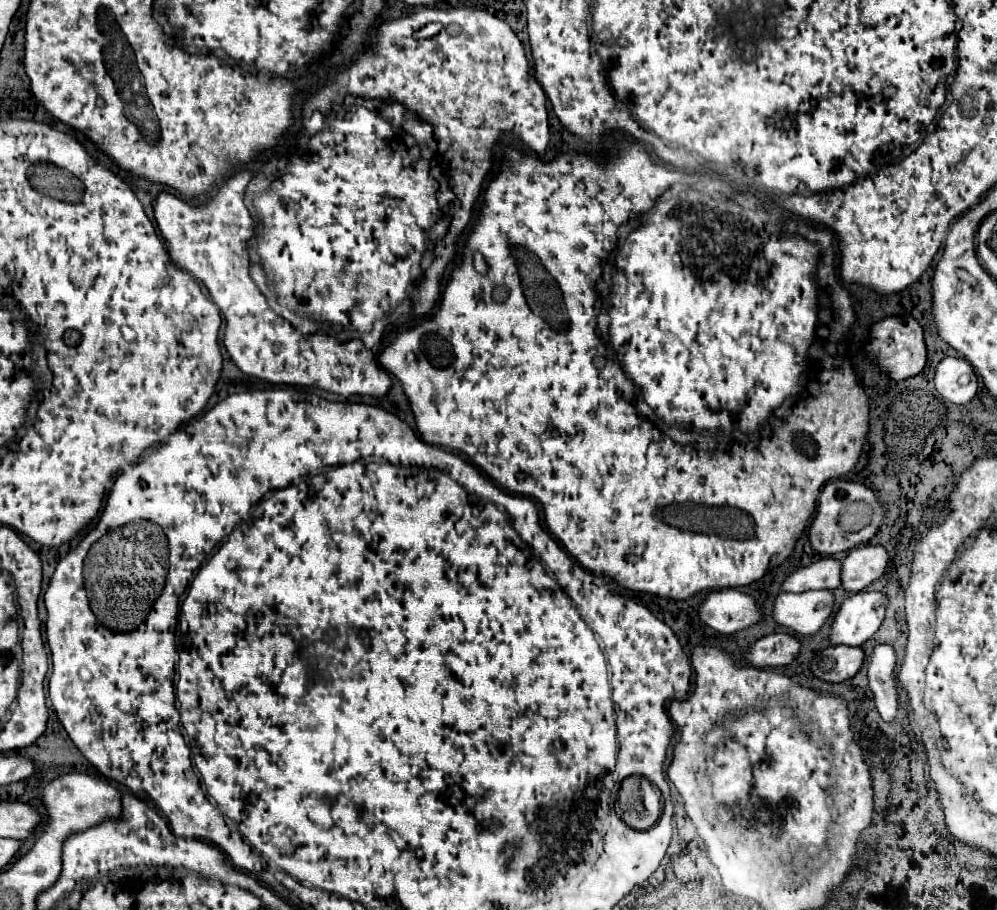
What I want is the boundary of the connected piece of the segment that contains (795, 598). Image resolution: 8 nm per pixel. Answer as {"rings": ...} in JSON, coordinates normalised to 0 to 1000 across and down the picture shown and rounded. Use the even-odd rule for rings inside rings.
{"rings":[[[811,648],[803,653],[783,651],[777,657],[775,679],[779,686],[793,690],[799,699],[817,697],[838,670],[838,653],[834,648]]]}

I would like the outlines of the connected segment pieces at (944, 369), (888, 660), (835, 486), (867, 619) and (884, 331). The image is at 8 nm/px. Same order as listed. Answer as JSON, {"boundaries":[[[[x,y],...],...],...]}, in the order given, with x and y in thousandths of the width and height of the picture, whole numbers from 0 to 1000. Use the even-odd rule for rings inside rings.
{"boundaries":[[[[946,393],[938,409],[942,433],[956,444],[970,444],[980,433],[980,411],[966,393]]],[[[884,708],[876,714],[872,725],[872,756],[878,763],[878,776],[888,793],[898,793],[900,776],[902,776],[902,763],[900,763],[900,723],[898,714],[892,708]]],[[[834,527],[825,534],[823,538],[823,545],[821,545],[821,560],[819,560],[819,567],[813,576],[813,582],[811,582],[811,593],[813,593],[813,600],[821,607],[821,609],[827,609],[827,611],[836,611],[836,609],[844,609],[844,607],[850,607],[862,598],[868,598],[872,596],[884,580],[886,576],[886,569],[888,569],[888,554],[882,552],[880,543],[876,543],[876,538],[872,538],[870,534],[866,532],[858,532],[858,530],[850,530],[850,527]],[[856,549],[870,549],[876,560],[878,560],[878,569],[876,569],[876,576],[872,576],[870,580],[866,580],[864,585],[848,585],[844,578],[842,578],[842,565],[846,560],[846,556],[850,552],[856,552]]],[[[862,651],[852,655],[836,679],[834,708],[864,710],[872,703],[888,681],[890,659],[892,657],[884,651]]],[[[908,347],[908,349],[890,349],[890,352],[886,352],[886,354],[882,354],[882,356],[876,358],[870,387],[880,391],[882,402],[884,402],[886,407],[890,407],[894,415],[906,418],[906,415],[918,413],[918,411],[922,411],[922,409],[926,407],[926,402],[928,402],[928,391],[930,391],[928,371],[926,371],[926,360],[924,360],[924,356],[922,356],[918,349],[914,349],[914,347]]]]}

